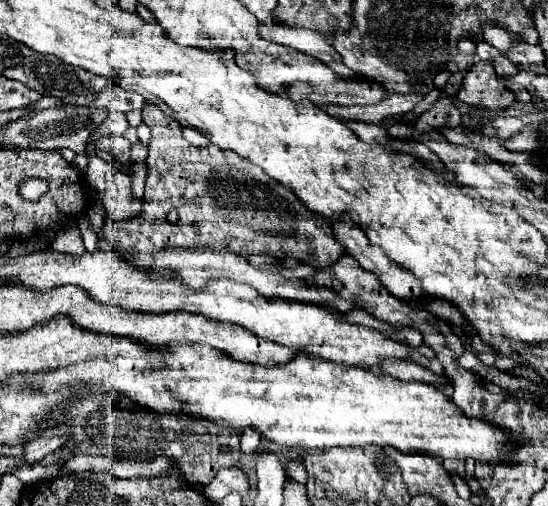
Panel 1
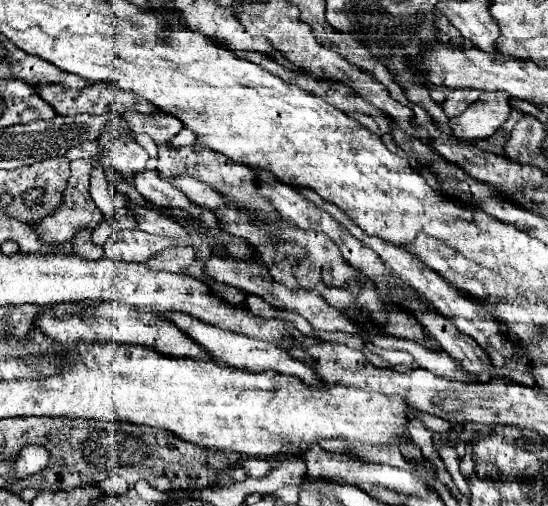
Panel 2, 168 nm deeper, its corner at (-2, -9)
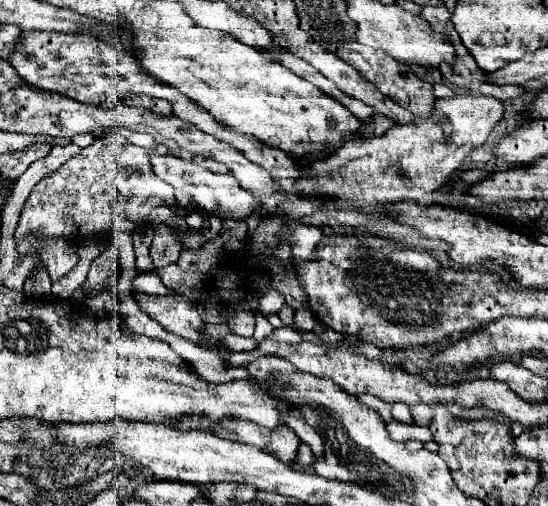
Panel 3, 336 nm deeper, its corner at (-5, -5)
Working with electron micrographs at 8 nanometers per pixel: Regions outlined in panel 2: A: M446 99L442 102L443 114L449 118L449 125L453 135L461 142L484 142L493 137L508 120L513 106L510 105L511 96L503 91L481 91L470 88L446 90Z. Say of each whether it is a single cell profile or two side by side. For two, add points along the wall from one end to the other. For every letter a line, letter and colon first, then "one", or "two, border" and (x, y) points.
A: two, border (481, 91), (478, 97), (458, 115), (449, 118)

